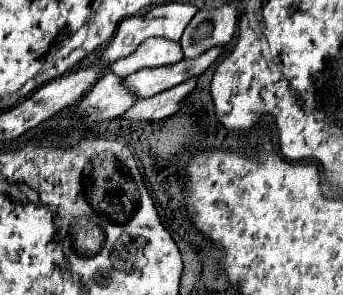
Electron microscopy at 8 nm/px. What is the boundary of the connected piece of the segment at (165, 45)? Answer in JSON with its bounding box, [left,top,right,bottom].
[111,38,183,76]

